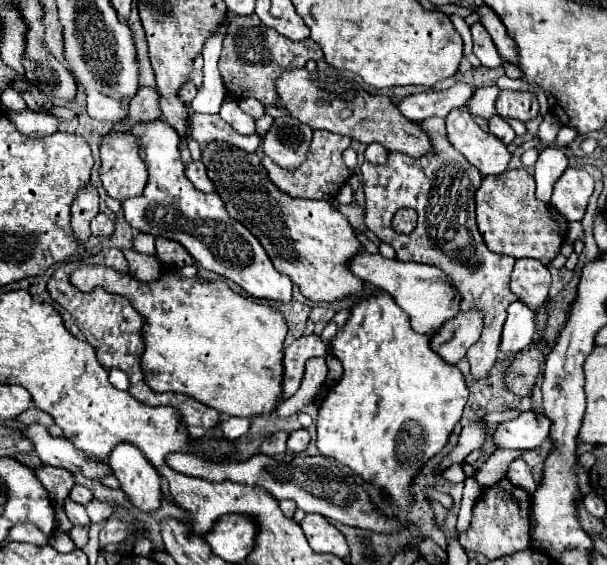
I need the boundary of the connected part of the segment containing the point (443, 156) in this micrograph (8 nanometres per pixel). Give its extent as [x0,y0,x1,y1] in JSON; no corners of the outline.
[362,118,516,380]

